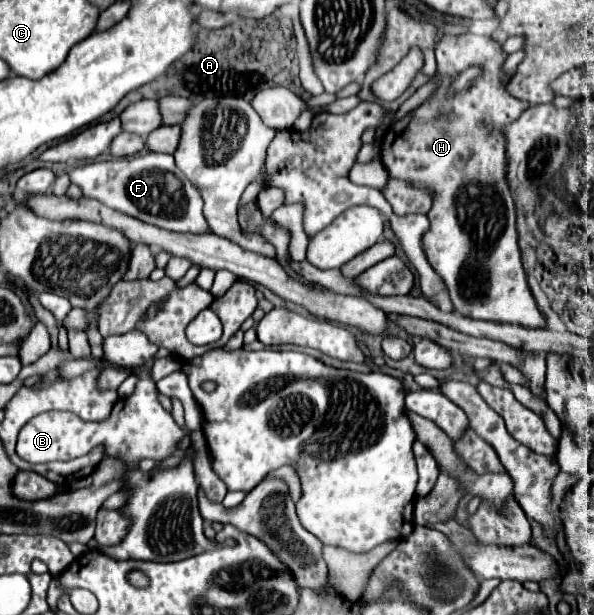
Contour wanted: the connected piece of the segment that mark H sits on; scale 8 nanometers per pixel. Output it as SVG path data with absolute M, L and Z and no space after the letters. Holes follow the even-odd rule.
M473 33L445 35L435 41L435 57L437 75L443 77L441 83L423 105L387 128L387 140L381 141L381 163L393 179L407 181L415 189L427 189L431 193L433 205L427 213L429 229L423 233L423 251L431 267L445 281L455 311L471 319L541 329L545 327L545 317L537 309L535 297L527 285L521 251L517 245L515 207L505 177L507 142L501 132L503 126L516 120L521 111L531 104L507 93L505 85L501 83L501 65L505 61L505 53L501 51L501 45L489 37L479 37ZM473 65L481 67L481 73L473 85L463 91L453 91L451 85L457 75Z

